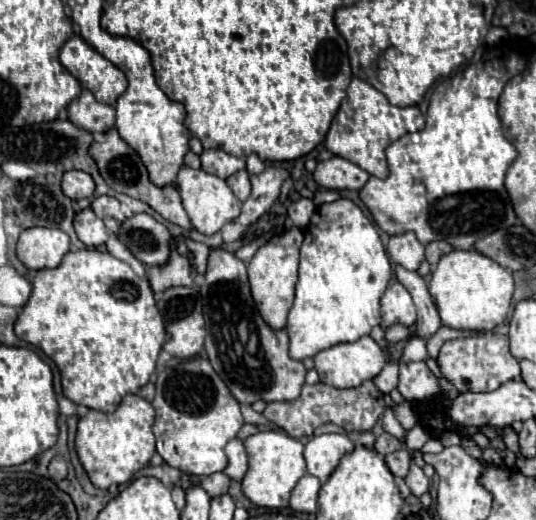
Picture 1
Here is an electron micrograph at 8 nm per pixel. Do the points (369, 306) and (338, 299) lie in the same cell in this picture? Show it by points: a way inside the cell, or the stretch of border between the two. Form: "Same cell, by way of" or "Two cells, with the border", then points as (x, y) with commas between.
Same cell, by way of (354, 304)

